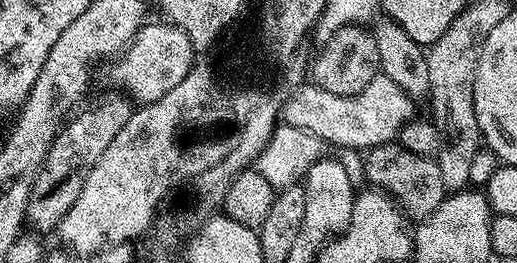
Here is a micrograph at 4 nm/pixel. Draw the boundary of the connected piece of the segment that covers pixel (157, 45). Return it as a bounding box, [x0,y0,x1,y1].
[107,23,197,103]

